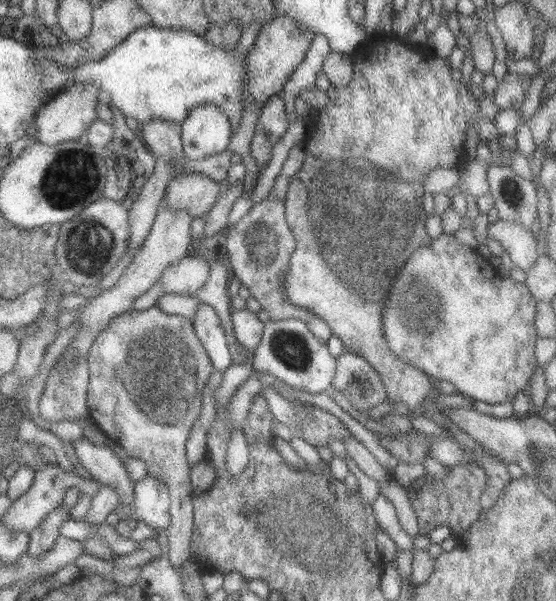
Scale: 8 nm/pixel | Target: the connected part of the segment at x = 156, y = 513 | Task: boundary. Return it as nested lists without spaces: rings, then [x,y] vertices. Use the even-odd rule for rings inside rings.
[[[147,474],[142,480],[134,482],[134,501],[130,508],[119,504],[116,510],[122,520],[135,519],[162,532],[170,521],[169,501],[167,487],[158,478]]]

